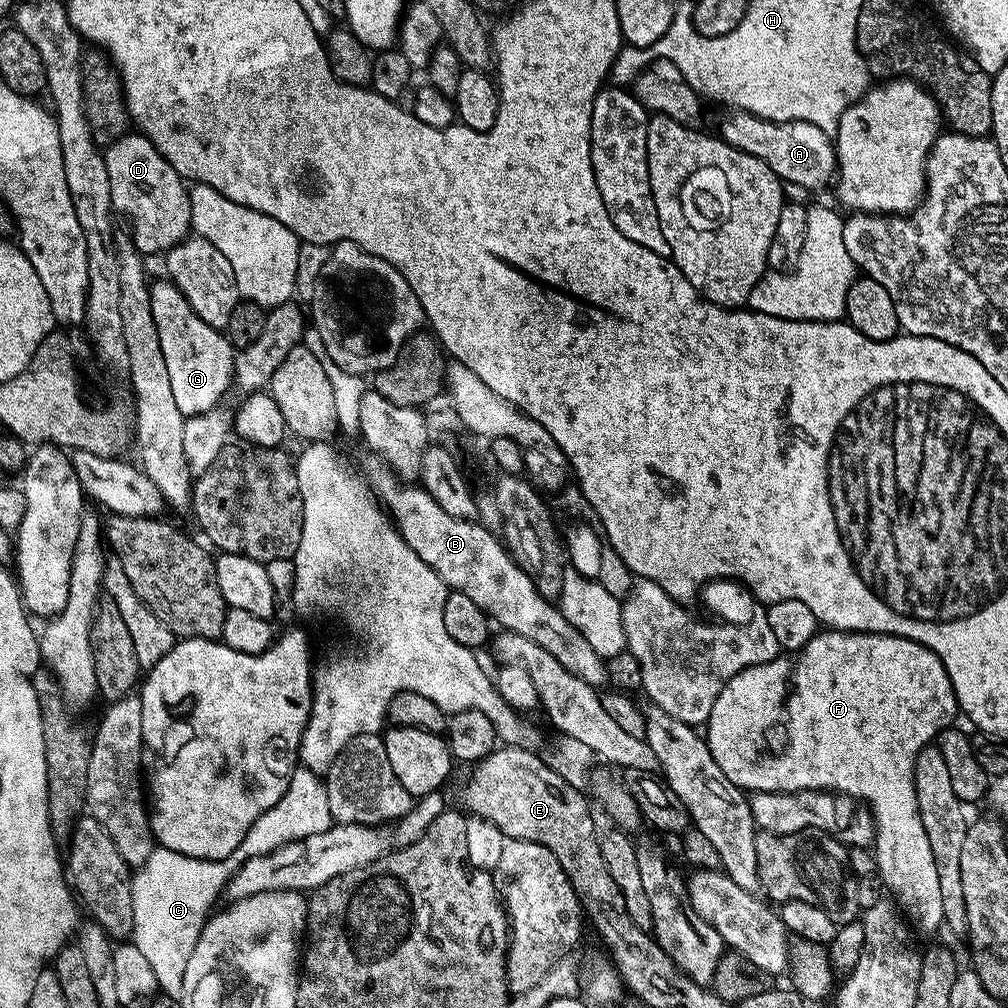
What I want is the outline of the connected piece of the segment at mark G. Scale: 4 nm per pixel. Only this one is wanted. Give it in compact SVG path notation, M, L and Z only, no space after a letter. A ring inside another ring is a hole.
M167 278L153 279L150 287L150 310L154 310L154 326L158 326L158 342L162 342L162 355L166 357L166 370L170 373L170 386L174 389L174 402L187 418L217 407L220 395L234 380L234 349L227 337L211 328L186 302L182 290Z

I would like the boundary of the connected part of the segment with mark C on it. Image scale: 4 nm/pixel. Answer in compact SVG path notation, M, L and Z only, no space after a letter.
M298 766L293 770L282 798L278 798L278 802L274 802L266 814L258 817L254 826L250 826L246 838L238 842L236 849L226 859L190 858L169 848L153 847L150 858L146 858L146 862L135 869L132 877L134 926L130 940L150 962L154 978L157 979L157 989L175 998L183 997L184 975L192 964L196 948L198 952L201 947L206 921L213 911L212 902L219 892L221 895L228 885L228 879L243 864L282 844L310 838L310 834L322 834L333 823L325 781L309 768Z

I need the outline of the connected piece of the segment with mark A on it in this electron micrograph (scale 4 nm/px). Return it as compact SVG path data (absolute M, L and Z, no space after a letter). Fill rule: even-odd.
M748 113L732 114L720 130L721 139L744 153L752 154L774 171L781 181L806 190L822 190L835 179L836 150L829 133L808 122L774 123Z

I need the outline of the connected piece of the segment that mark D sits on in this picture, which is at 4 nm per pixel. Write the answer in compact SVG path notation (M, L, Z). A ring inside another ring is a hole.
M125 134L120 136L107 145L104 152L106 170L110 174L112 203L117 213L125 212L132 219L130 235L140 253L160 252L159 254L164 254L189 235L192 227L189 189L186 187L185 181L174 170L174 166L170 166L167 158L145 136L142 134L132 135Z

